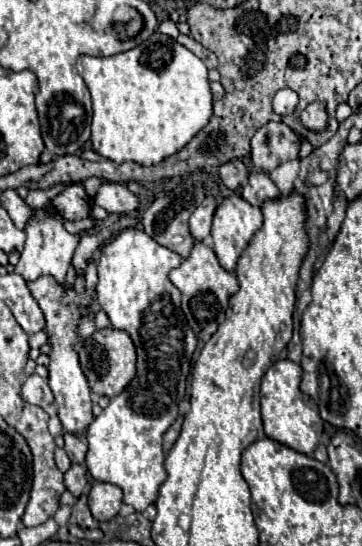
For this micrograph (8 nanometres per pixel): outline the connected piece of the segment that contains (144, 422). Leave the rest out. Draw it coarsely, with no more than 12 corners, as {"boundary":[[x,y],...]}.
{"boundary":[[130,226],[98,258],[98,304],[138,350],[136,380],[88,426],[86,466],[144,512],[196,334]]}

